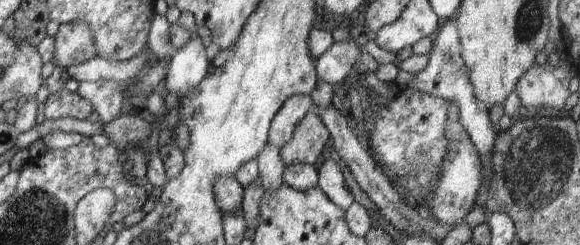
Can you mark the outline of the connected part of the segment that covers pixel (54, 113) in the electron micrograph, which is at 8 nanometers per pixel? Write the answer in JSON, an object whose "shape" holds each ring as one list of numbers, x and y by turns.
{"shape":[[67,89,50,94,44,104,46,119,59,119,60,117,87,119,94,110,93,106,86,99,83,99,78,92,71,93]]}

